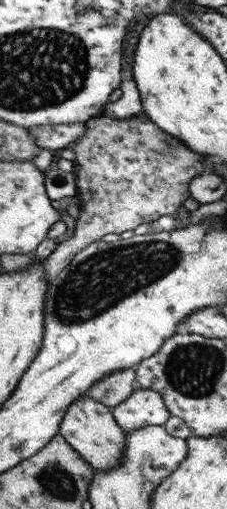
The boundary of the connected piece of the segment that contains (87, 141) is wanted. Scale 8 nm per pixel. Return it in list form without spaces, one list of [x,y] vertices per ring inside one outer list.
[[[99,114],[88,118],[83,128],[84,133],[68,145],[74,152],[71,172],[77,189],[78,217],[72,236],[41,259],[47,284],[55,280],[76,253],[106,233],[120,234],[163,215],[174,215],[190,197],[190,180],[211,172],[201,162],[205,155],[182,145],[142,114],[122,120]]]

